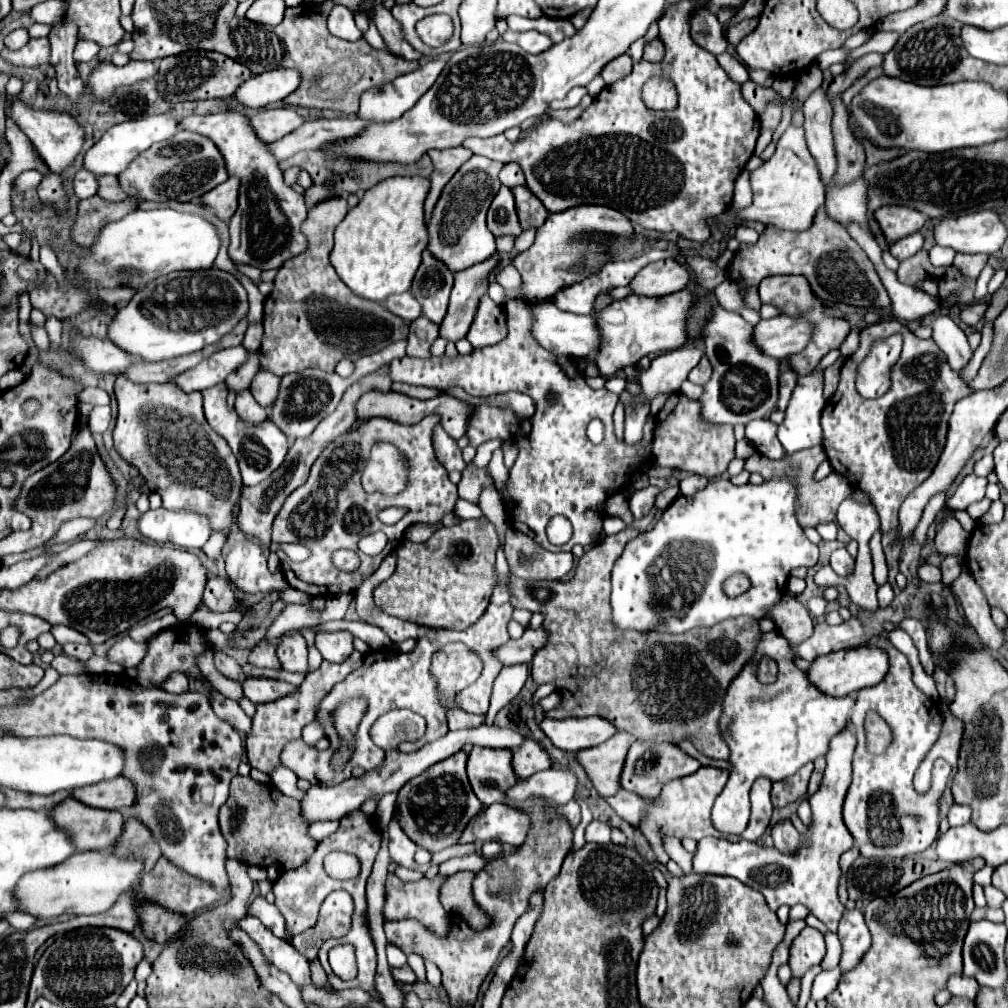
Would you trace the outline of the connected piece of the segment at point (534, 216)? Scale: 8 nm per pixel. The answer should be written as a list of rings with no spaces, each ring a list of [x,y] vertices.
[[[526,186],[512,188],[512,194],[516,198],[516,210],[518,210],[520,224],[524,228],[540,228],[548,218],[548,212],[542,206],[542,202]]]

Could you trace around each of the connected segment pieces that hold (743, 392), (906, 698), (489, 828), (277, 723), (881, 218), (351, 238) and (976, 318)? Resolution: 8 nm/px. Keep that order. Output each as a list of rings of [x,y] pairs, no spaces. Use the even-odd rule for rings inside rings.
[[[716,308],[704,330],[704,344],[706,356],[714,364],[714,372],[712,378],[704,384],[704,394],[698,398],[702,402],[702,420],[716,426],[736,426],[748,424],[754,418],[770,416],[778,402],[780,360],[762,354],[760,346],[754,342],[754,326],[740,314]]]
[[[872,636],[868,644],[878,646],[890,656],[890,670],[878,686],[864,688],[858,692],[856,706],[852,712],[852,724],[856,728],[858,746],[854,752],[854,778],[844,802],[844,820],[846,828],[854,836],[864,858],[884,858],[884,856],[912,856],[920,854],[934,844],[940,834],[940,798],[946,790],[952,768],[948,762],[938,760],[932,772],[932,788],[928,794],[918,794],[912,786],[912,776],[920,762],[926,758],[928,750],[936,744],[936,738],[942,730],[940,704],[930,696],[920,692],[912,682],[912,668],[902,652],[898,652],[882,636]],[[868,710],[880,714],[892,730],[892,742],[884,754],[868,754],[866,750],[866,730],[864,718]]]
[[[494,803],[484,808],[472,820],[472,834],[478,842],[502,842],[510,846],[520,846],[526,838],[530,818],[526,812],[516,810],[504,803]]]
[[[354,650],[344,662],[340,664],[330,663],[323,660],[320,667],[314,672],[310,672],[306,676],[306,680],[298,686],[298,690],[290,696],[284,696],[276,702],[268,702],[268,704],[258,704],[256,706],[256,716],[252,718],[252,730],[246,736],[246,754],[248,754],[248,762],[252,768],[258,768],[266,774],[274,772],[278,766],[282,766],[280,762],[280,752],[284,750],[284,746],[292,740],[298,740],[302,736],[302,728],[306,724],[310,724],[316,718],[318,712],[318,704],[322,702],[324,694],[328,694],[332,690],[334,684],[342,682],[352,670],[362,666],[364,656]]]
[[[882,206],[874,212],[874,218],[890,244],[904,238],[904,234],[918,232],[926,222],[926,216],[910,206]]]
[[[396,176],[378,182],[336,226],[336,242],[330,254],[336,274],[356,296],[378,304],[386,302],[386,308],[406,322],[412,322],[422,314],[420,304],[410,294],[410,288],[422,260],[422,250],[428,246],[422,208],[428,186],[428,178]]]
[[[982,302],[982,304],[970,304],[970,306],[966,306],[966,308],[962,310],[960,320],[962,320],[964,324],[968,324],[968,326],[976,326],[976,324],[982,320],[986,308],[988,308],[988,304],[984,304],[984,302]]]

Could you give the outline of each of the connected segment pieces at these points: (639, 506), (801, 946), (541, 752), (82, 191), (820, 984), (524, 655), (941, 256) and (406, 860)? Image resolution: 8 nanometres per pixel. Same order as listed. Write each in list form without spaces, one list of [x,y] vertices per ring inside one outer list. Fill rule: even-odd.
[[[648,486],[648,488],[642,488],[642,490],[634,490],[634,492],[630,494],[630,498],[628,498],[628,502],[630,502],[630,512],[632,512],[632,516],[634,516],[636,520],[644,518],[644,516],[652,510],[654,498],[656,498],[658,492],[660,492],[660,490],[658,490],[656,486]]]
[[[804,928],[792,942],[790,948],[790,968],[792,968],[792,978],[802,978],[808,968],[814,964],[820,964],[826,954],[824,946],[824,936],[816,928]]]
[[[526,738],[522,746],[512,748],[512,766],[518,778],[530,778],[540,770],[550,768],[552,758],[538,742],[532,742],[532,738]]]
[[[78,170],[74,176],[74,194],[80,200],[98,194],[98,174],[92,174],[88,170]]]
[[[836,966],[832,970],[822,970],[812,986],[812,998],[814,1000],[824,1000],[832,990],[836,990],[838,982],[842,978],[842,970]]]
[[[540,626],[538,630],[526,630],[522,638],[518,640],[508,640],[502,648],[496,650],[496,656],[502,660],[502,664],[520,664],[526,662],[530,664],[534,654],[548,642],[548,630]]]
[[[934,246],[930,252],[928,252],[928,256],[930,256],[930,262],[932,262],[932,266],[936,266],[936,268],[940,268],[940,266],[952,266],[952,260],[954,260],[954,250],[952,248],[946,248],[946,246]]]
[[[392,818],[388,824],[388,834],[390,834],[390,862],[396,866],[404,866],[410,870],[420,870],[420,866],[414,860],[414,852],[416,852],[416,844],[404,834],[404,830],[400,828],[400,824]]]

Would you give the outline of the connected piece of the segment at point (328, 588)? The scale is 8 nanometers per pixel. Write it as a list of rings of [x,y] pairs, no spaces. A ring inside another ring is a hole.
[[[428,416],[418,424],[412,426],[402,426],[394,420],[388,418],[370,418],[364,422],[356,432],[344,434],[342,438],[330,442],[326,450],[318,456],[314,462],[308,480],[296,488],[288,500],[284,502],[282,510],[278,512],[274,526],[272,526],[272,542],[284,544],[284,542],[300,542],[306,544],[312,550],[312,556],[306,562],[292,562],[282,550],[278,550],[278,558],[282,562],[282,574],[288,580],[288,584],[300,592],[306,592],[310,596],[330,596],[334,594],[344,594],[356,590],[366,576],[374,574],[380,562],[392,554],[402,540],[402,534],[408,526],[416,522],[440,522],[442,514],[452,512],[454,502],[458,500],[456,486],[448,480],[446,468],[436,460],[434,450],[432,450],[432,428],[438,424],[436,416]],[[376,442],[390,442],[398,446],[408,458],[410,458],[410,480],[408,488],[398,494],[398,496],[382,496],[382,494],[366,494],[360,486],[360,476],[364,470],[364,464],[370,456],[370,448]],[[390,506],[400,506],[406,508],[406,516],[392,524],[384,526],[376,514],[378,510],[390,508]],[[382,530],[388,536],[388,544],[382,554],[378,556],[366,556],[358,552],[360,556],[360,568],[354,572],[344,572],[332,564],[332,554],[340,548],[350,548],[358,550],[356,542],[372,532]]]

